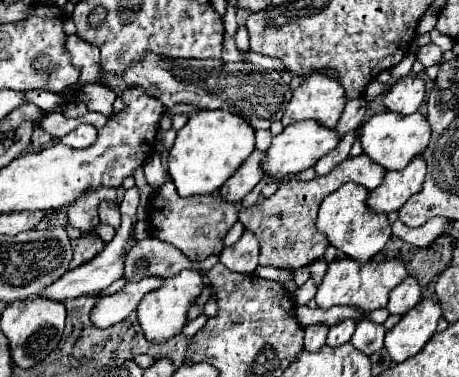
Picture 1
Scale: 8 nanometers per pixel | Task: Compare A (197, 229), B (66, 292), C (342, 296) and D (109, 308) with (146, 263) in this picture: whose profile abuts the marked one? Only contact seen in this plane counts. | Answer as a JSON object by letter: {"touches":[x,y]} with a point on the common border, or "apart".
{"A":{"touches":[181,250]},"B":{"touches":[125,259]},"C":"apart","D":{"touches":[147,276]}}

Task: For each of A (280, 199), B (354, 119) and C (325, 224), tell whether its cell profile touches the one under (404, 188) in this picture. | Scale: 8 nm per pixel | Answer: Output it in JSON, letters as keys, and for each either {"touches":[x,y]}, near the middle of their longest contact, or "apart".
{"A":{"touches":[380,183]},"B":"apart","C":{"touches":[370,209]}}

